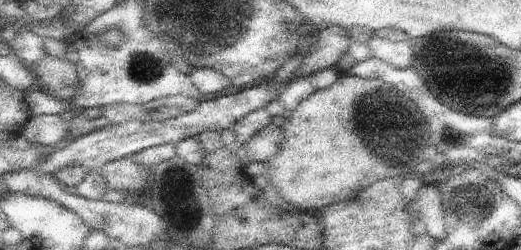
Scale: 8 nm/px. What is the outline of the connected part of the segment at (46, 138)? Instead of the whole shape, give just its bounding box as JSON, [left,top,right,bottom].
[22,114,70,145]

